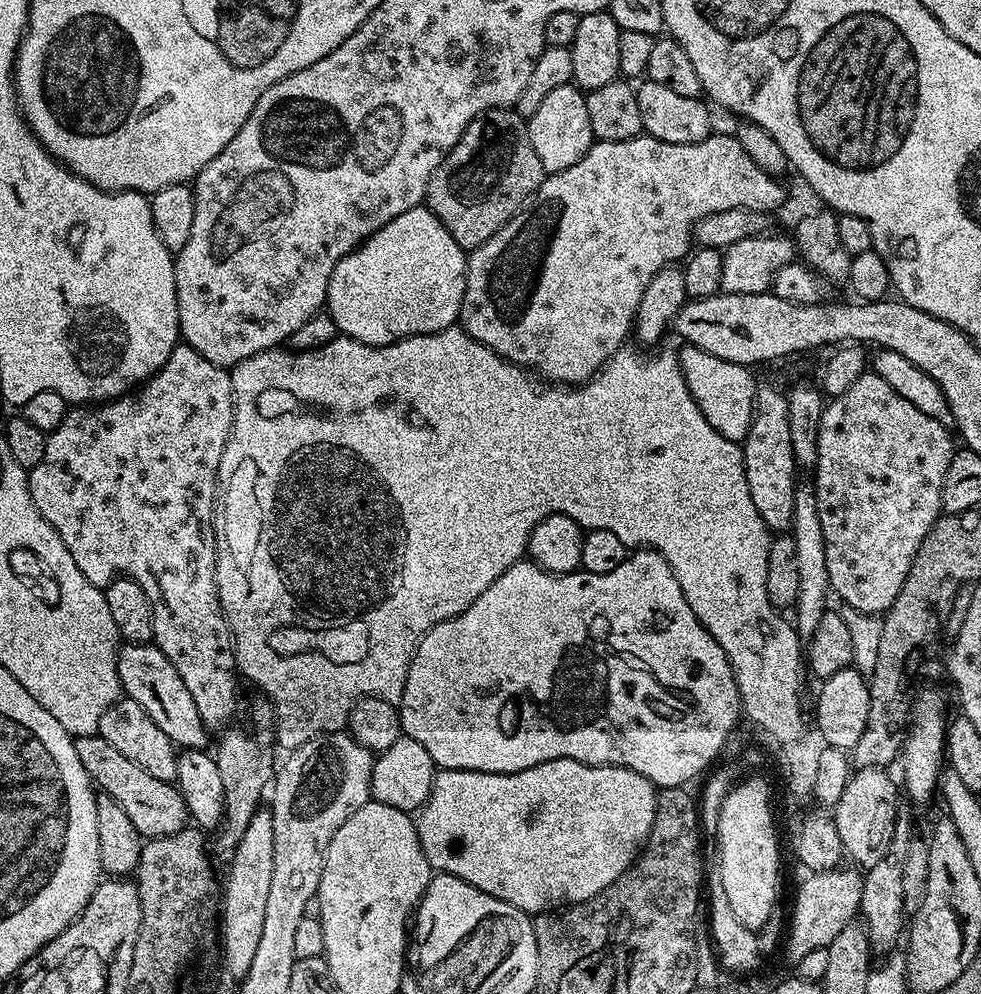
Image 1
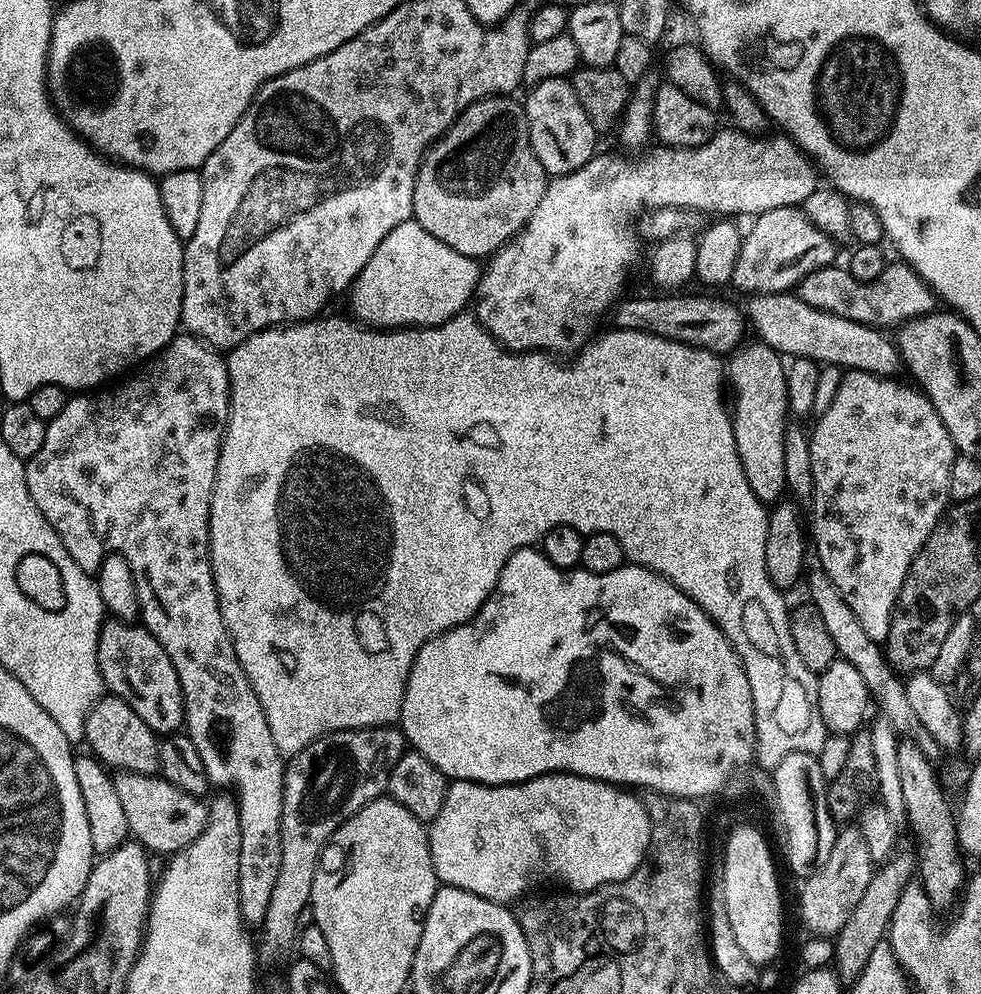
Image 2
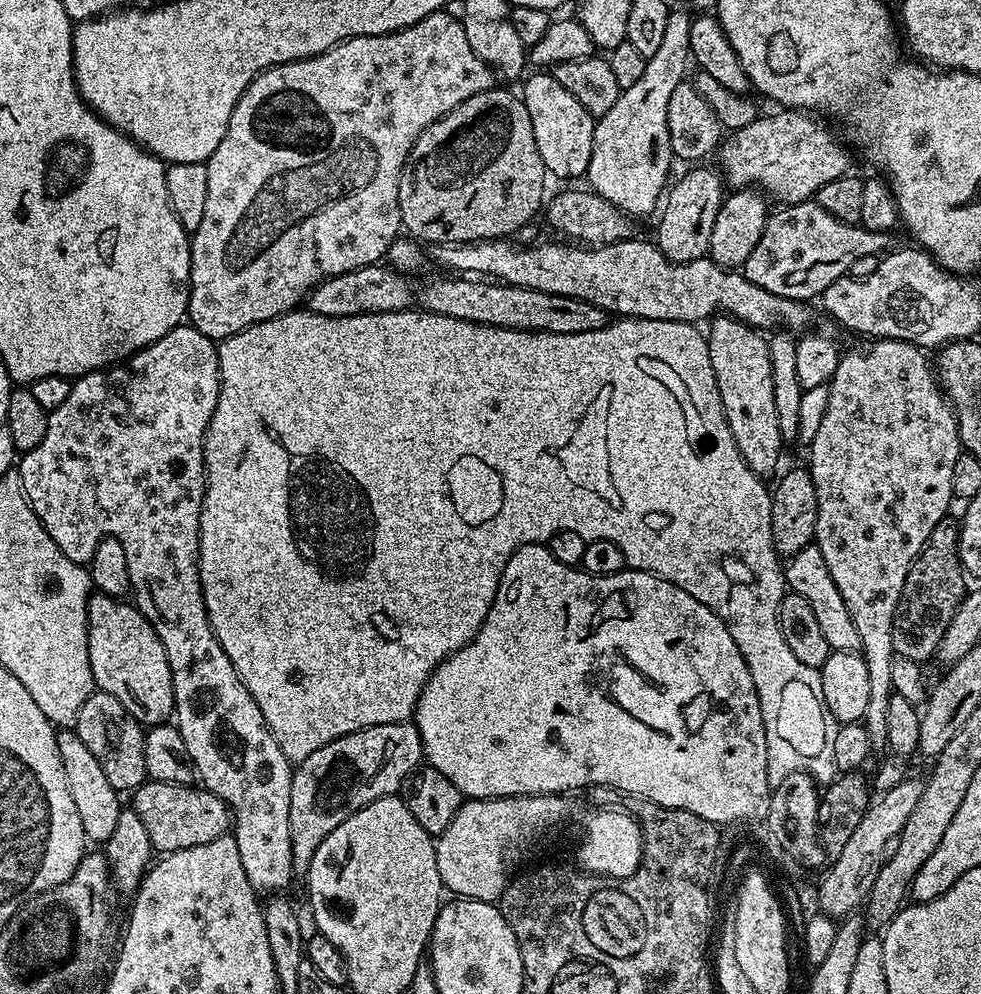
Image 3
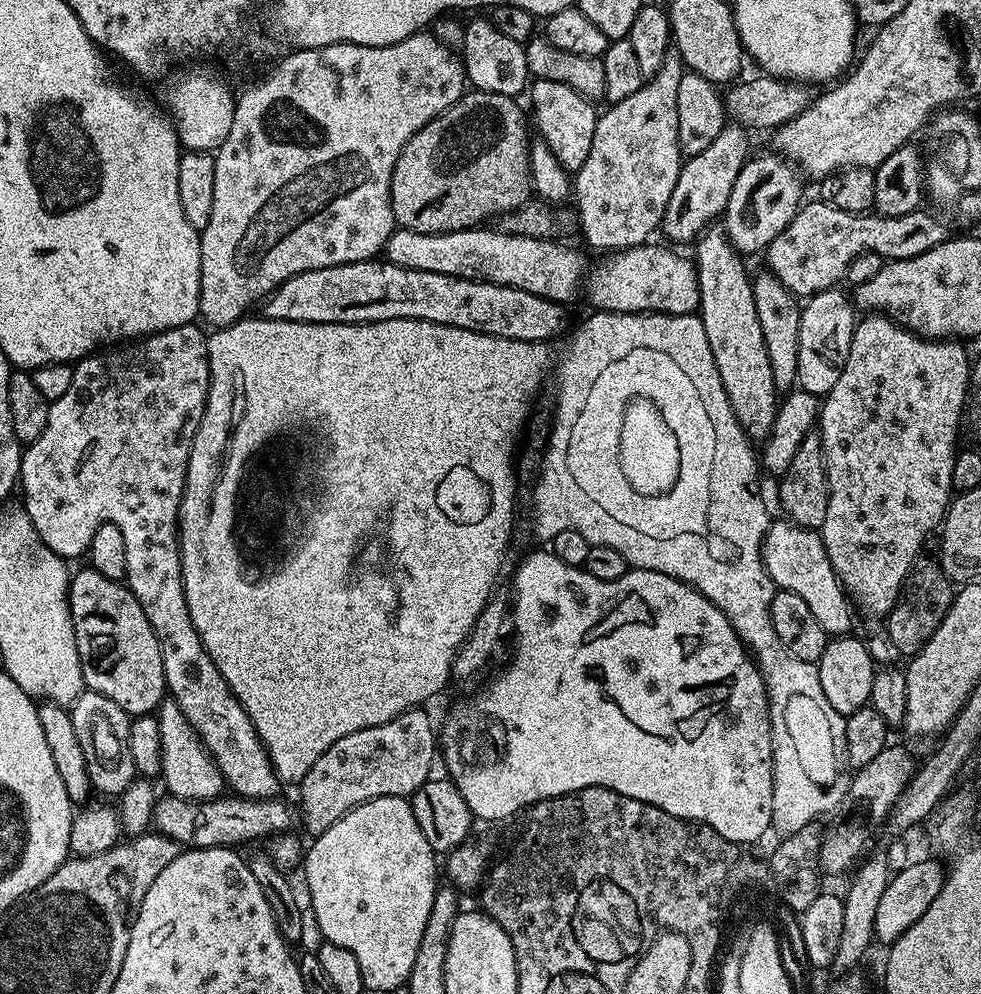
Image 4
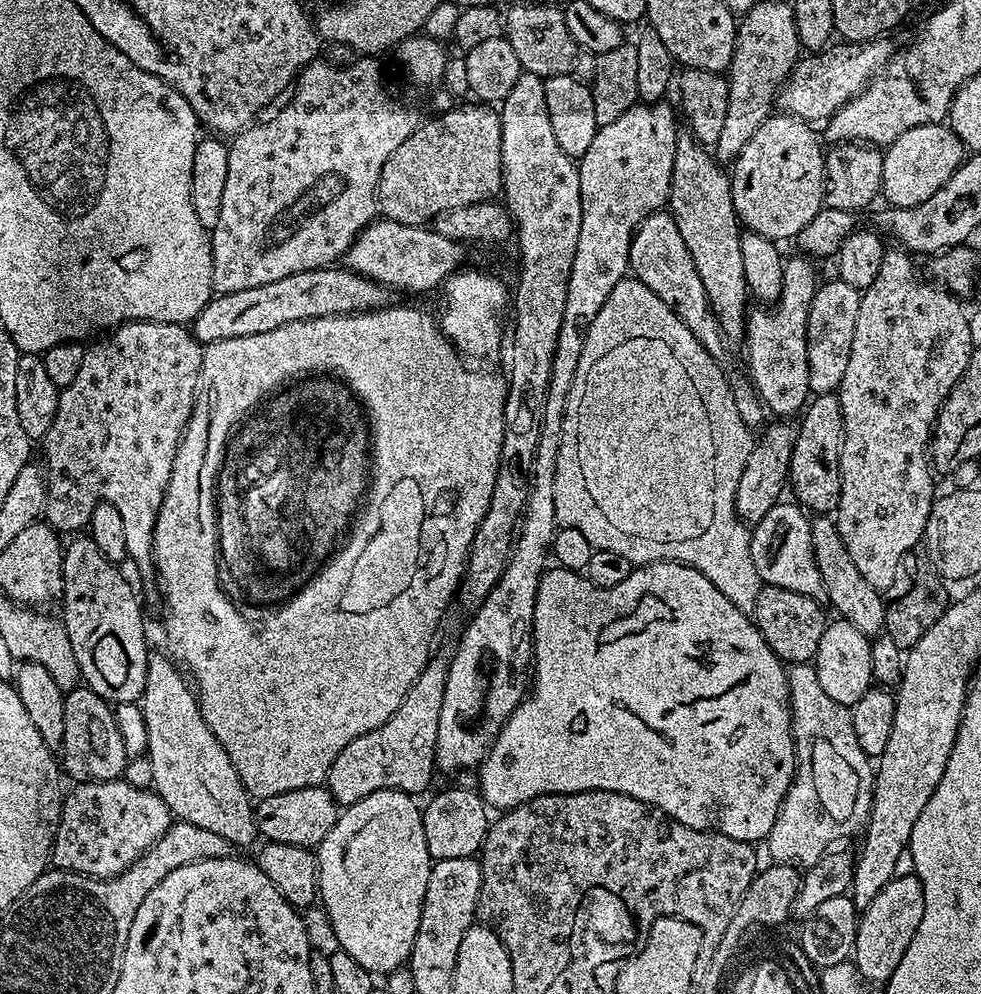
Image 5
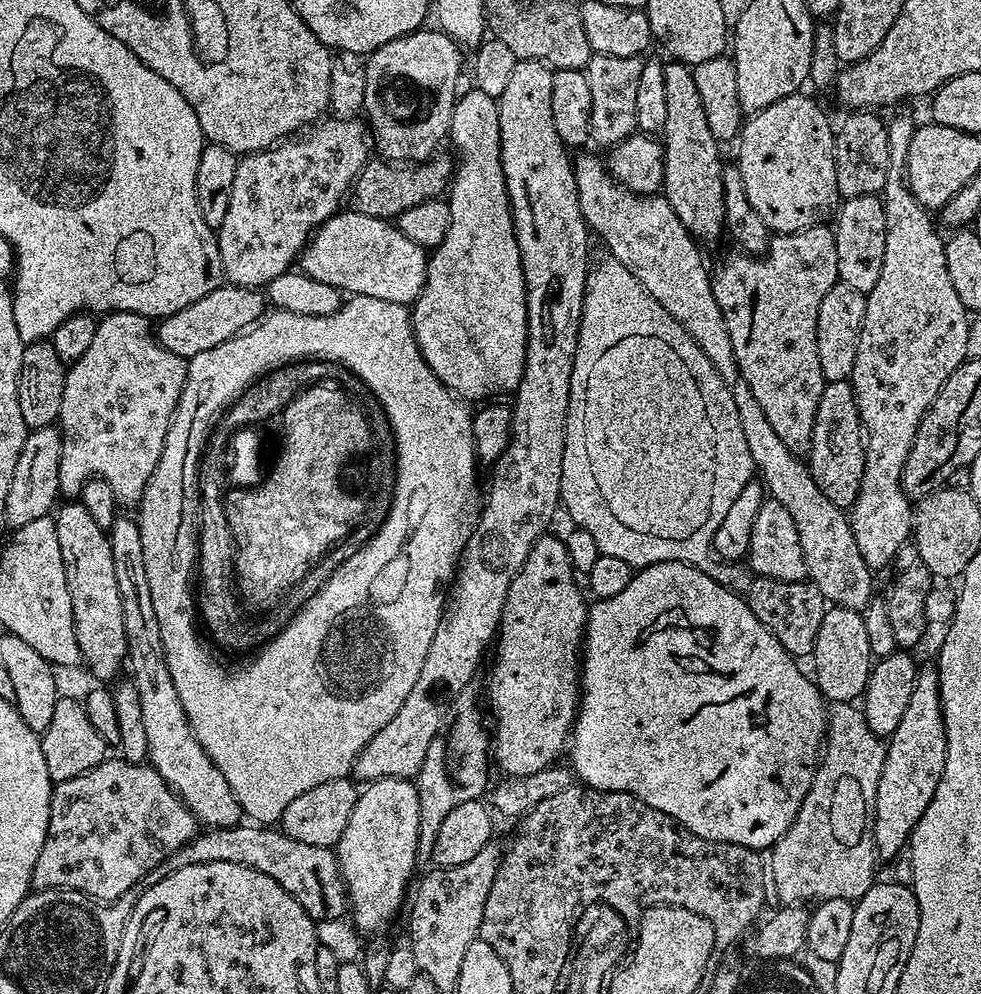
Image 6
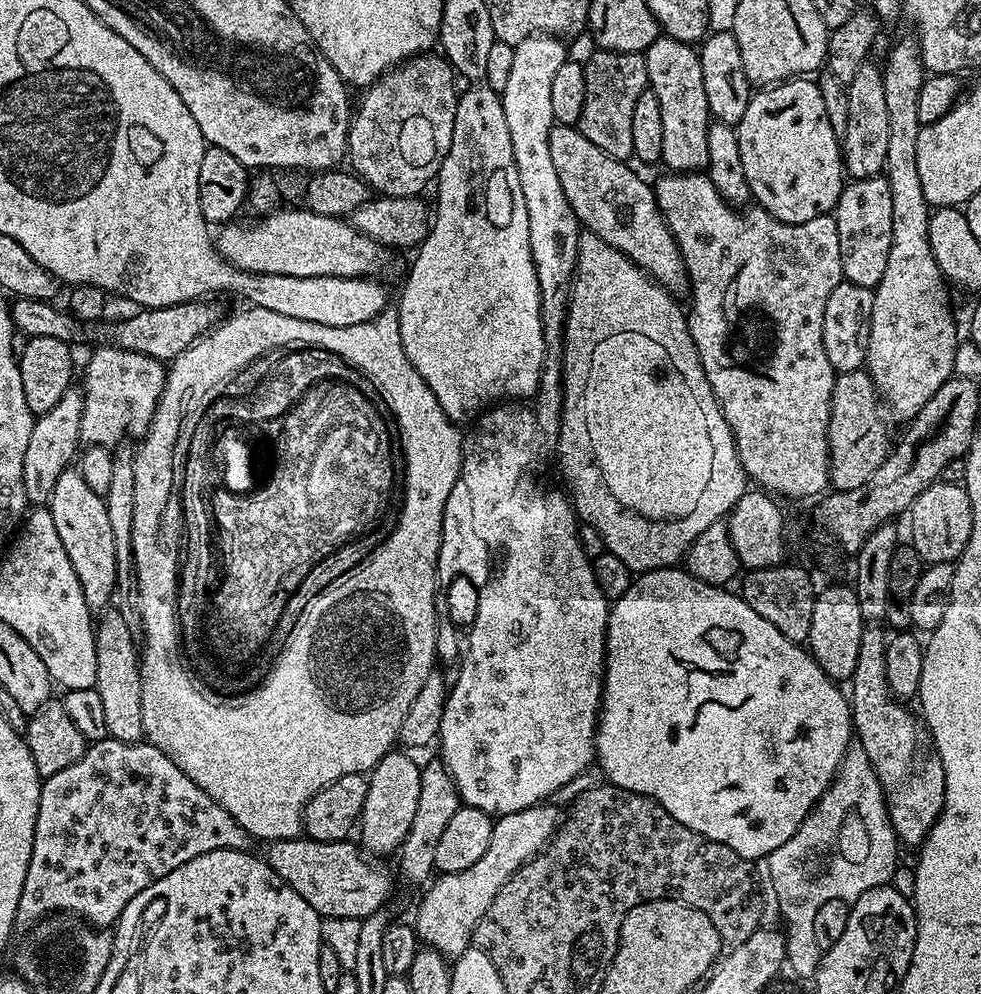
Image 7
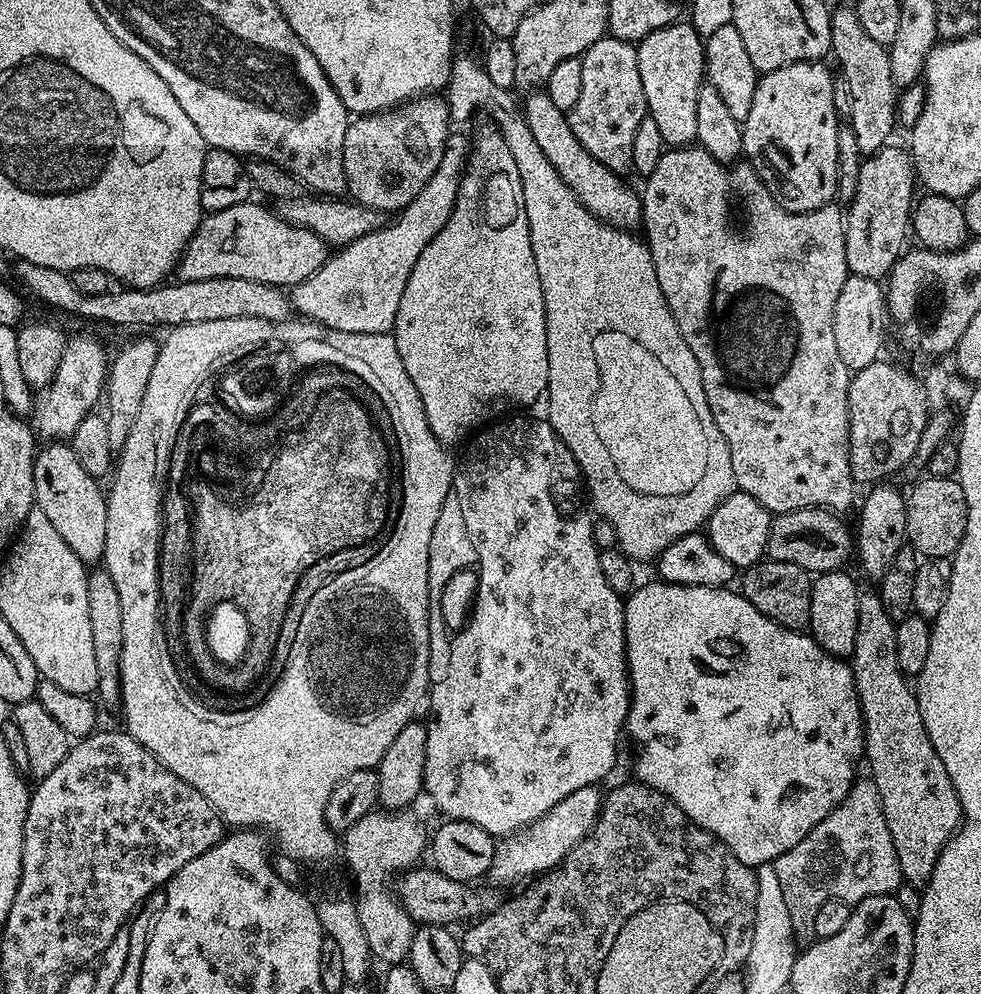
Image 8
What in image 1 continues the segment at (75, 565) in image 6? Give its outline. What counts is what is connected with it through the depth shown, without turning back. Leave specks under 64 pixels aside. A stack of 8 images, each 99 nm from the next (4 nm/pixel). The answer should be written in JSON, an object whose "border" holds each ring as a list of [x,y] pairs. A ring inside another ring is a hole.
{"border":[[[125,643],[116,653],[118,658],[118,678],[122,685],[122,692],[127,699],[138,702],[158,727],[166,733],[177,749],[199,748],[207,749],[210,730],[202,722],[198,714],[198,706],[194,698],[190,698],[190,690],[186,690],[186,682],[178,678],[178,670],[174,670],[174,662],[162,654],[155,643],[143,644]]]}

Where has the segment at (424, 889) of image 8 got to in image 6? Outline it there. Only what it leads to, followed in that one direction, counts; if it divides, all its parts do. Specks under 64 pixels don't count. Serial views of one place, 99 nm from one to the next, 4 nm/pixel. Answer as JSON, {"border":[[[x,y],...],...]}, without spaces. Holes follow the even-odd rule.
{"border":[[[241,822],[234,828],[208,828],[201,831],[188,844],[184,844],[165,863],[158,865],[146,878],[148,884],[156,884],[174,870],[202,862],[238,862],[238,866],[250,866],[274,878],[282,890],[286,890],[317,922],[339,920],[349,907],[344,880],[340,877],[340,863],[333,849],[322,846],[306,846],[298,838],[290,838],[279,827],[261,826],[255,822]]]}

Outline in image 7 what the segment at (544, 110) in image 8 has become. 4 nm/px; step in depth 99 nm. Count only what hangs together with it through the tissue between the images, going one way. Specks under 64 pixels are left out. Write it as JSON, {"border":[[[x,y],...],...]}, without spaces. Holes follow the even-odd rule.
{"border":[[[553,123],[550,130],[550,159],[554,162],[554,171],[558,174],[558,182],[562,182],[562,191],[566,193],[566,202],[580,219],[587,231],[598,234],[602,242],[610,242],[614,250],[626,254],[639,268],[648,273],[662,288],[673,294],[689,287],[688,271],[684,265],[682,254],[678,250],[675,238],[664,221],[664,215],[656,201],[656,193],[651,183],[647,184],[638,173],[622,160],[616,160],[610,154],[598,150],[590,138],[581,134],[579,127],[570,124]]]}

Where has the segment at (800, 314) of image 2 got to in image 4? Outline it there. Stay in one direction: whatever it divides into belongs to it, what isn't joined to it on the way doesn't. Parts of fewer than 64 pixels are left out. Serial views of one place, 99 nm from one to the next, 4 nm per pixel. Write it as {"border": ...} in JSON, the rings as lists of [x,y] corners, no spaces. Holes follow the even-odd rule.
{"border":[[[477,226],[447,232],[422,234],[409,228],[397,227],[386,245],[386,259],[410,270],[430,270],[430,274],[450,274],[467,280],[485,280],[505,284],[548,300],[569,302],[580,292],[584,280],[584,256],[558,244],[555,239],[514,236],[492,226]],[[645,242],[625,252],[614,252],[600,258],[588,276],[588,300],[593,309],[601,312],[661,312],[667,316],[690,316],[699,309],[700,287],[695,263],[679,256],[671,247],[659,248],[653,242]]]}

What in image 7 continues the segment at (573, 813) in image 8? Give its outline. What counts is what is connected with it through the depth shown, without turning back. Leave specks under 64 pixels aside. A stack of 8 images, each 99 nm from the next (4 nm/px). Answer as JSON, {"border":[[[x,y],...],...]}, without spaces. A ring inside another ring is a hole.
{"border":[[[541,802],[526,810],[499,817],[493,823],[490,834],[490,846],[474,866],[457,872],[446,872],[437,875],[423,889],[424,897],[416,908],[414,927],[416,938],[425,948],[439,952],[445,958],[461,956],[468,948],[473,947],[472,935],[486,914],[494,894],[510,882],[510,878],[524,864],[529,864],[538,853],[544,850],[556,829],[560,827],[562,812],[552,802]]]}

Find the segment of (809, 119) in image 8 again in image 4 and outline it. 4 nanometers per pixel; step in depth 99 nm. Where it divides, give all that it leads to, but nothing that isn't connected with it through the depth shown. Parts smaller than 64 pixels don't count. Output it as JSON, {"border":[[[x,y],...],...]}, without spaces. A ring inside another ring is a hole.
{"border":[[[753,155],[742,166],[738,178],[734,178],[734,190],[730,190],[730,202],[724,208],[722,231],[741,254],[748,252],[763,253],[782,234],[794,214],[800,209],[799,171],[785,157]],[[724,223],[724,224],[723,224]]]}

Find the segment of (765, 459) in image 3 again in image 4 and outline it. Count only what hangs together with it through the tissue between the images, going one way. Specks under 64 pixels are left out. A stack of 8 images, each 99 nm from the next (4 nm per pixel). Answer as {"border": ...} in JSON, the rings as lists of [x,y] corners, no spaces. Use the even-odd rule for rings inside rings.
{"border":[[[716,226],[709,227],[704,235],[695,241],[695,248],[694,263],[700,287],[698,315],[706,330],[706,339],[710,342],[710,354],[714,354],[712,366],[718,370],[721,389],[726,398],[730,398],[734,418],[738,418],[748,439],[763,442],[767,440],[774,426],[778,393],[774,386],[774,374],[770,374],[770,354],[766,354],[766,338],[762,338],[762,326],[758,326],[758,310],[754,310],[750,272],[744,269],[745,257],[736,251],[728,240],[728,235]]]}

